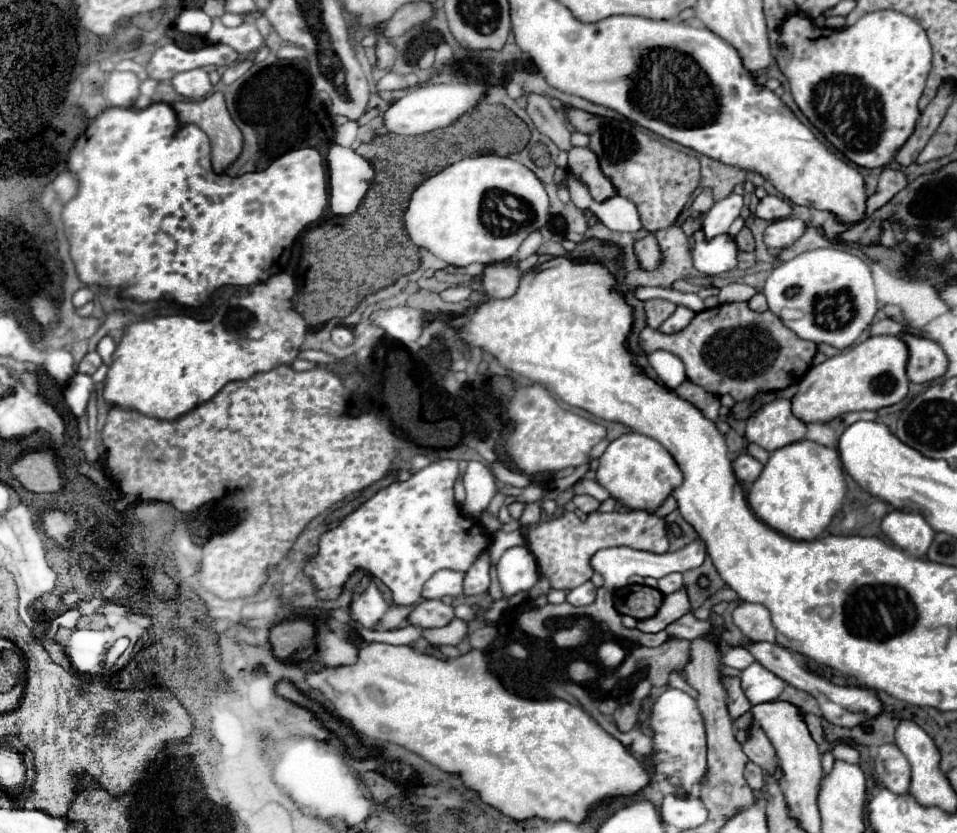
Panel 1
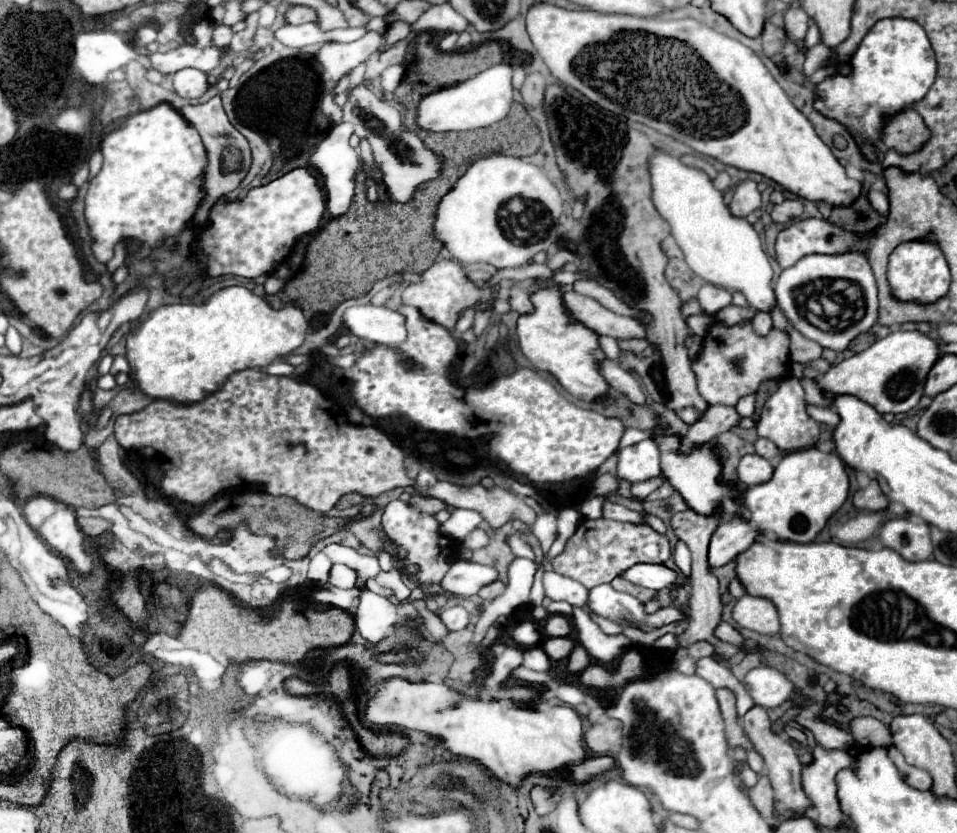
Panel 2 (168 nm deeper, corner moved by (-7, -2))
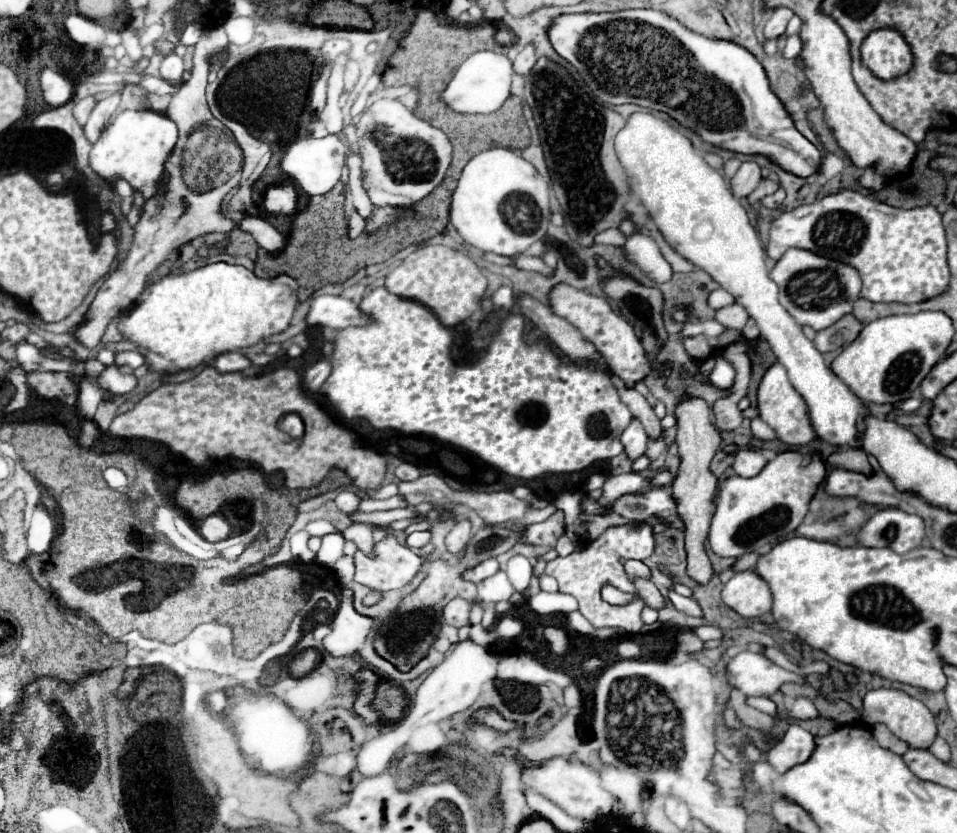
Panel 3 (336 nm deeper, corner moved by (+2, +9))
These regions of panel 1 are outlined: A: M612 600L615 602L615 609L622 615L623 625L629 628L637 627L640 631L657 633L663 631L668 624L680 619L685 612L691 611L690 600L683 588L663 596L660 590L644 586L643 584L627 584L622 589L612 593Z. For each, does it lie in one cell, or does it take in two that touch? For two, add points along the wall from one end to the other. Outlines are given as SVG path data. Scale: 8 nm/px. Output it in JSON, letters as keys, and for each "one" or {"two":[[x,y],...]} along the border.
{"A":{"two":[[663,596],[661,603],[650,616],[645,618],[636,618],[626,614],[622,616]]}}

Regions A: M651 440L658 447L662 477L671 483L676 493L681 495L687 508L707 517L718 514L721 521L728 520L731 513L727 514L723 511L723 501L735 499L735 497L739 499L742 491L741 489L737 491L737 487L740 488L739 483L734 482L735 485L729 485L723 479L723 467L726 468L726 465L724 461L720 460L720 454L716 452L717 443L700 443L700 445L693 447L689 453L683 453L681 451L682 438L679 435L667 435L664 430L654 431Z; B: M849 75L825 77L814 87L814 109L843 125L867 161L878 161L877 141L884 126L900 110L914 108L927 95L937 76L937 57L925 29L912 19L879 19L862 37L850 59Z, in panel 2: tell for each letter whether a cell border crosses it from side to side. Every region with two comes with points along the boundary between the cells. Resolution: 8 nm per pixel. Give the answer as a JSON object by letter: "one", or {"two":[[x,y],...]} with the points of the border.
{"A":"one","B":"one"}

